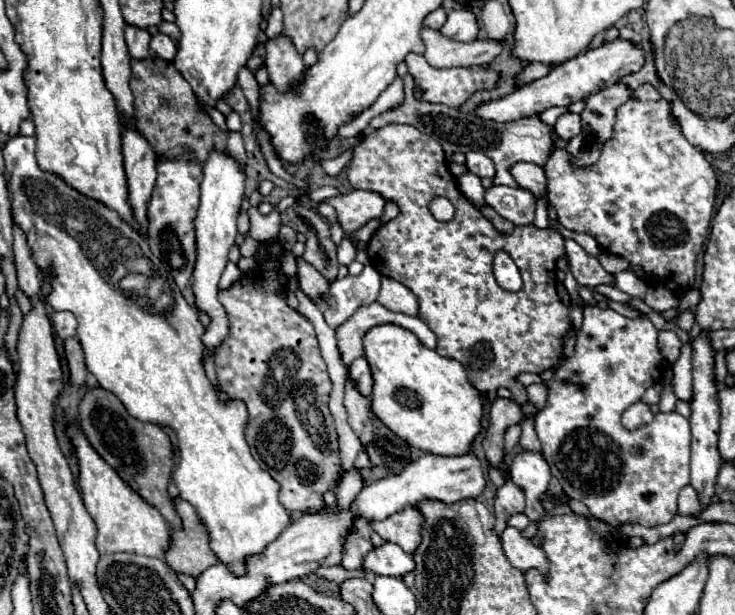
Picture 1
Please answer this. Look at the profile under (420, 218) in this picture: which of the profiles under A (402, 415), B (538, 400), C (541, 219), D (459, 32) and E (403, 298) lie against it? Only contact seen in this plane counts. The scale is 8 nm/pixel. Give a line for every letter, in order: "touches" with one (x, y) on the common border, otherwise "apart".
A: touches (464, 368)
B: touches (526, 394)
C: touches (539, 227)
D: apart
E: touches (407, 287)

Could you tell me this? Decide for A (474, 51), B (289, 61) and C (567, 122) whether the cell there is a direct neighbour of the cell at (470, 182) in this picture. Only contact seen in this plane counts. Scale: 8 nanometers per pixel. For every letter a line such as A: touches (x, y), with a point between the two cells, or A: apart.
A: apart
B: apart
C: apart

